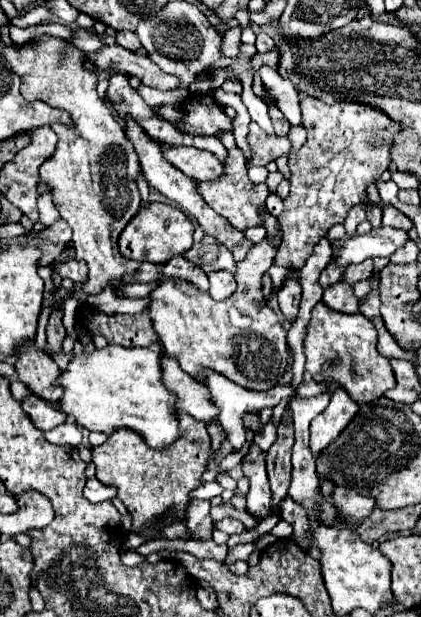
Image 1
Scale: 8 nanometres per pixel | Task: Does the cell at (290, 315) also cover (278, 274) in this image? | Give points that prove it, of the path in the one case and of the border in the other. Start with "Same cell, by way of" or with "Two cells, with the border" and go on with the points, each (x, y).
Two cells, with the border (277, 294), (278, 292), (280, 292), (280, 290), (282, 290), (287, 281), (300, 282)

